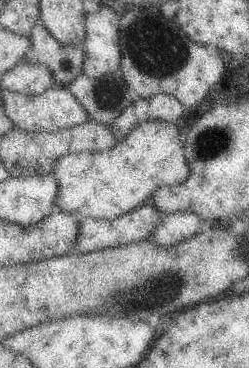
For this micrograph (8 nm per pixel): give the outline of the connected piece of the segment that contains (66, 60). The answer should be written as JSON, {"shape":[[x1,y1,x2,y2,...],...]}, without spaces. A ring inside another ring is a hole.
{"shape":[[41,20,31,36,33,47,26,60,48,65,54,72,58,86,70,88,85,72,86,51,83,46,65,45,48,30]]}

